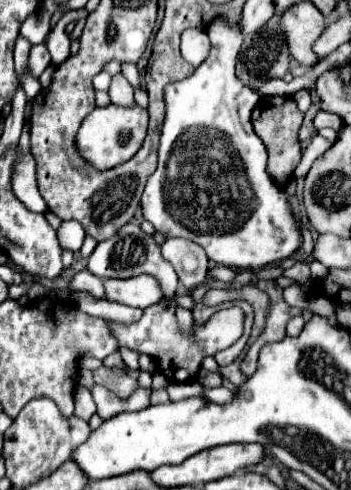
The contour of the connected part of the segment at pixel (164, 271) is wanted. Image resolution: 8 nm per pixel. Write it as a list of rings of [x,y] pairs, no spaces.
[[[127,223],[111,239],[97,243],[95,251],[87,259],[87,271],[99,275],[99,279],[107,279],[107,277],[127,279],[127,277],[147,273],[147,275],[153,275],[157,279],[157,283],[161,283],[161,291],[165,291],[165,297],[173,297],[175,289],[177,289],[177,275],[175,275],[173,267],[161,257],[161,249],[153,241],[153,237],[143,233],[141,227],[135,223]]]

